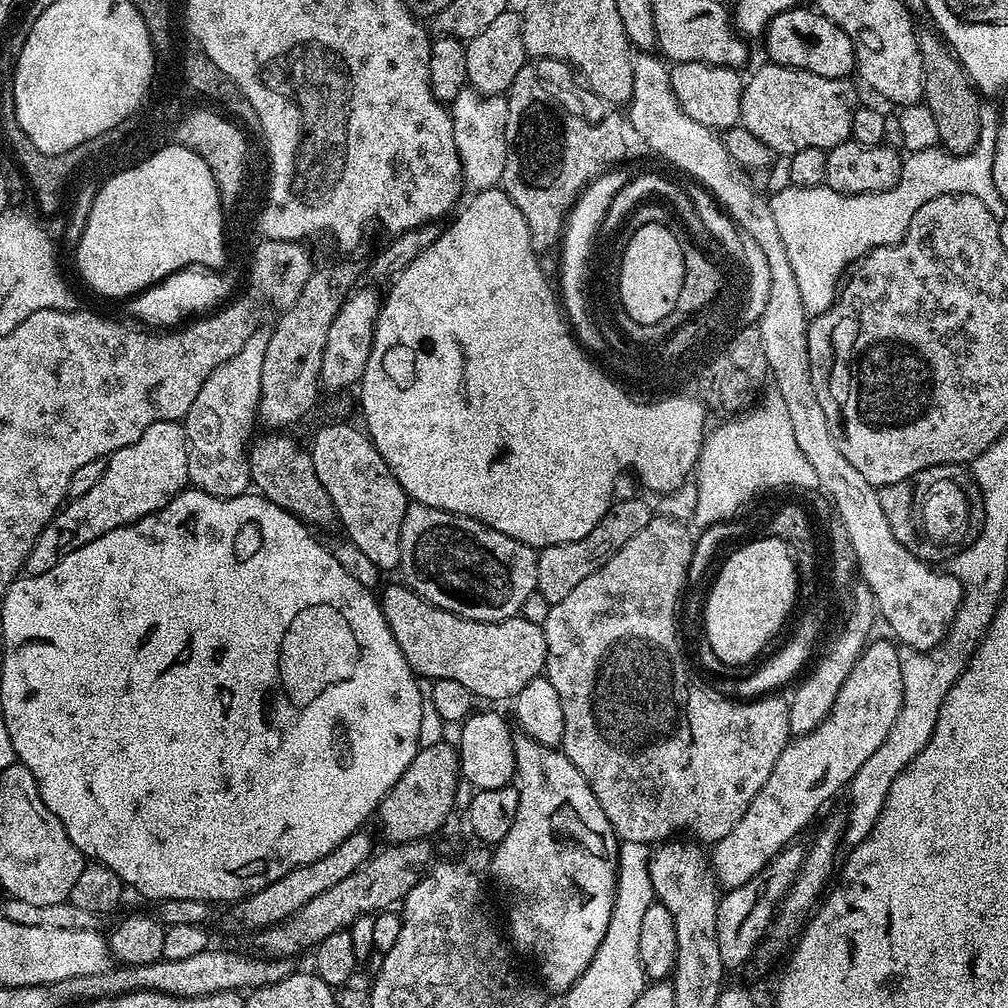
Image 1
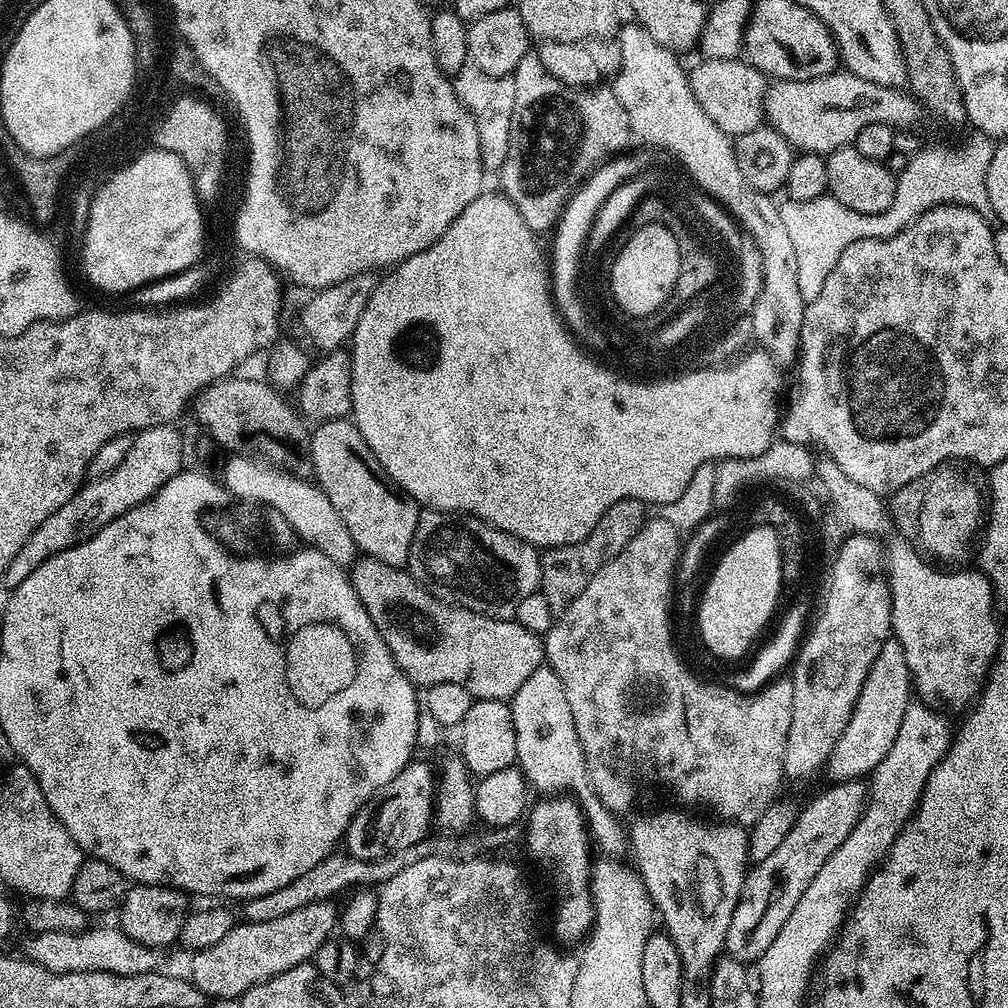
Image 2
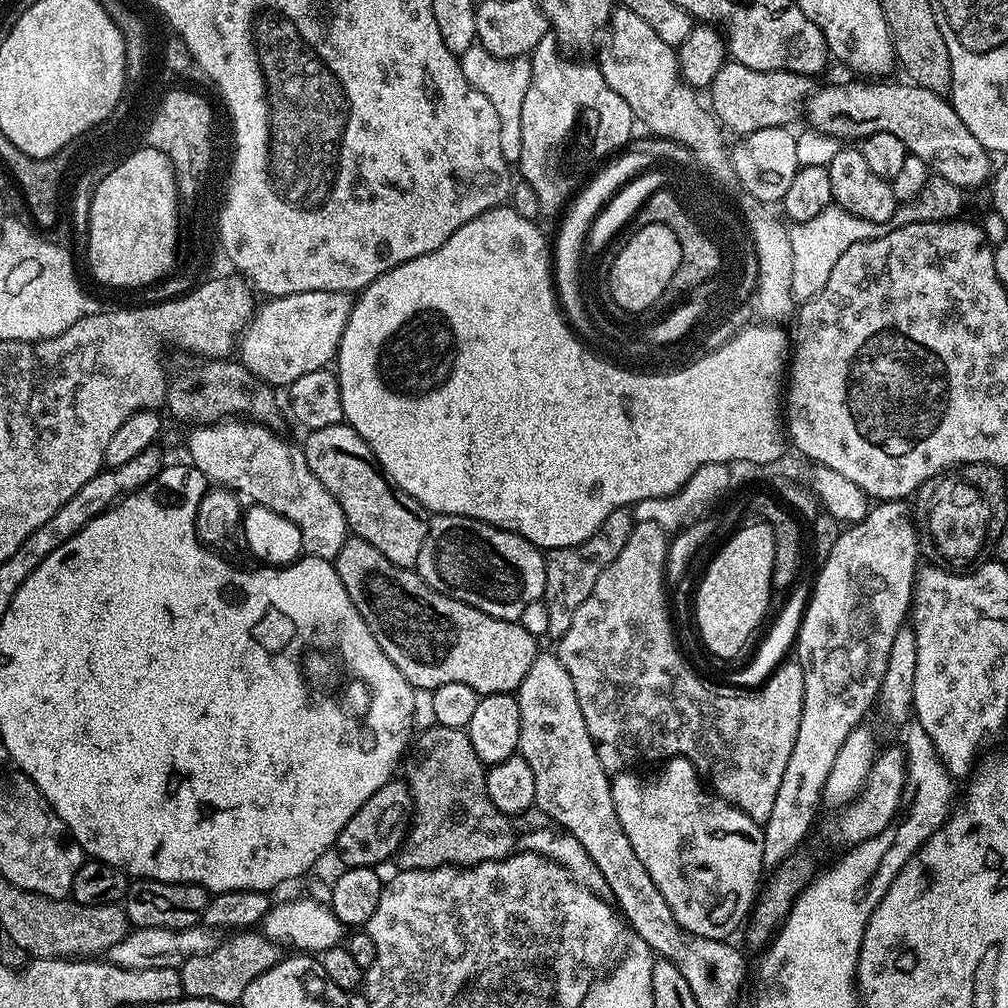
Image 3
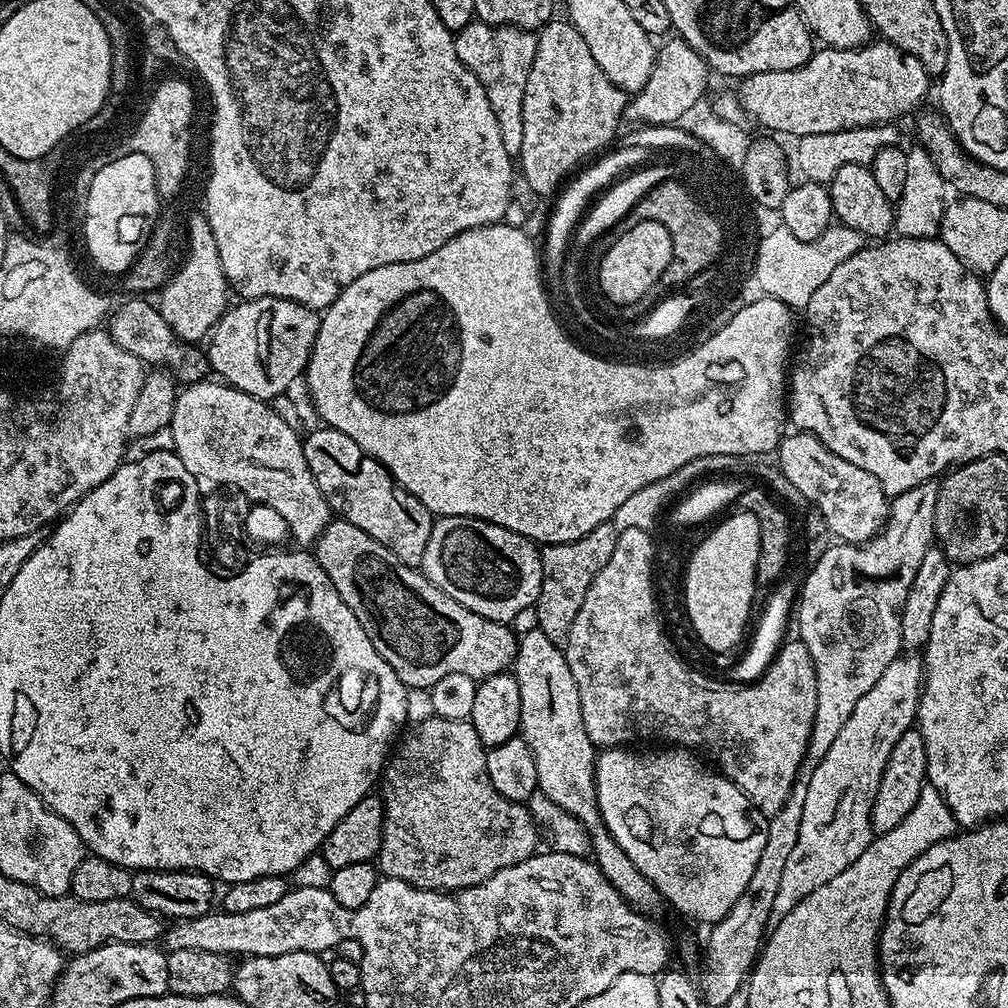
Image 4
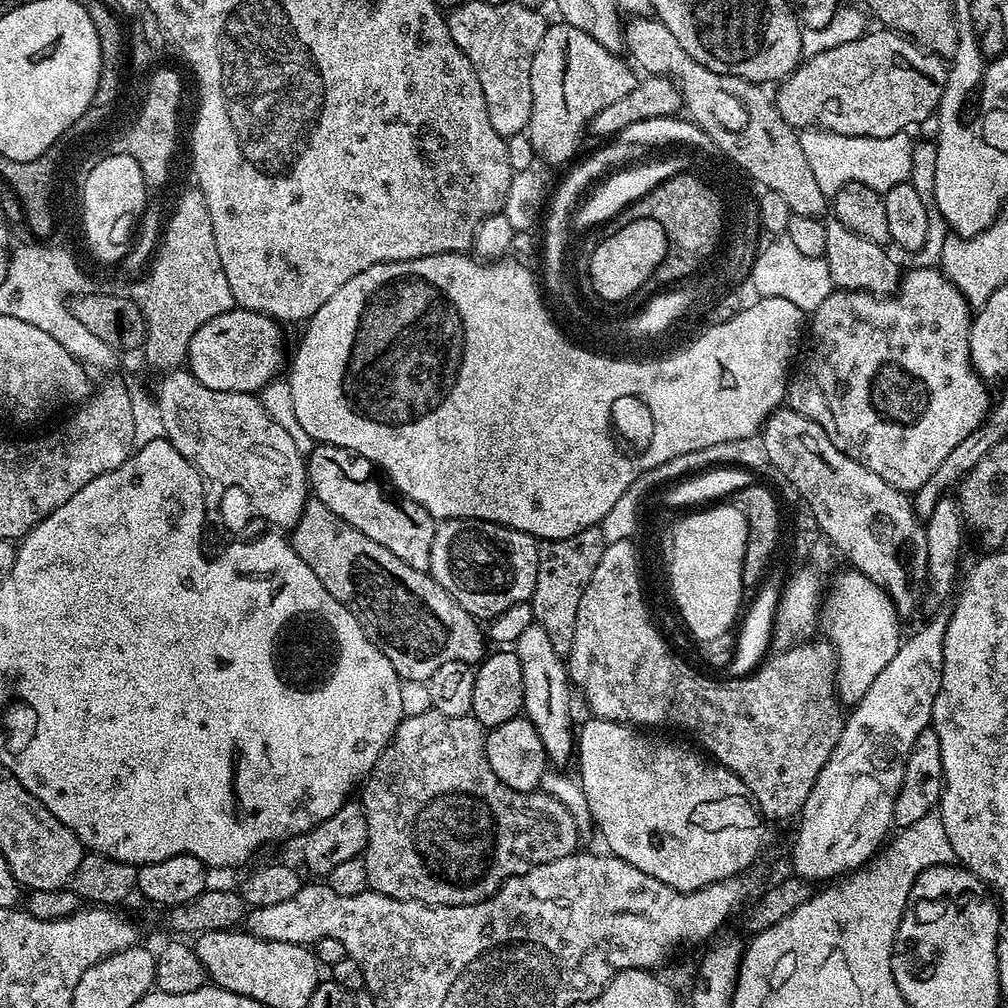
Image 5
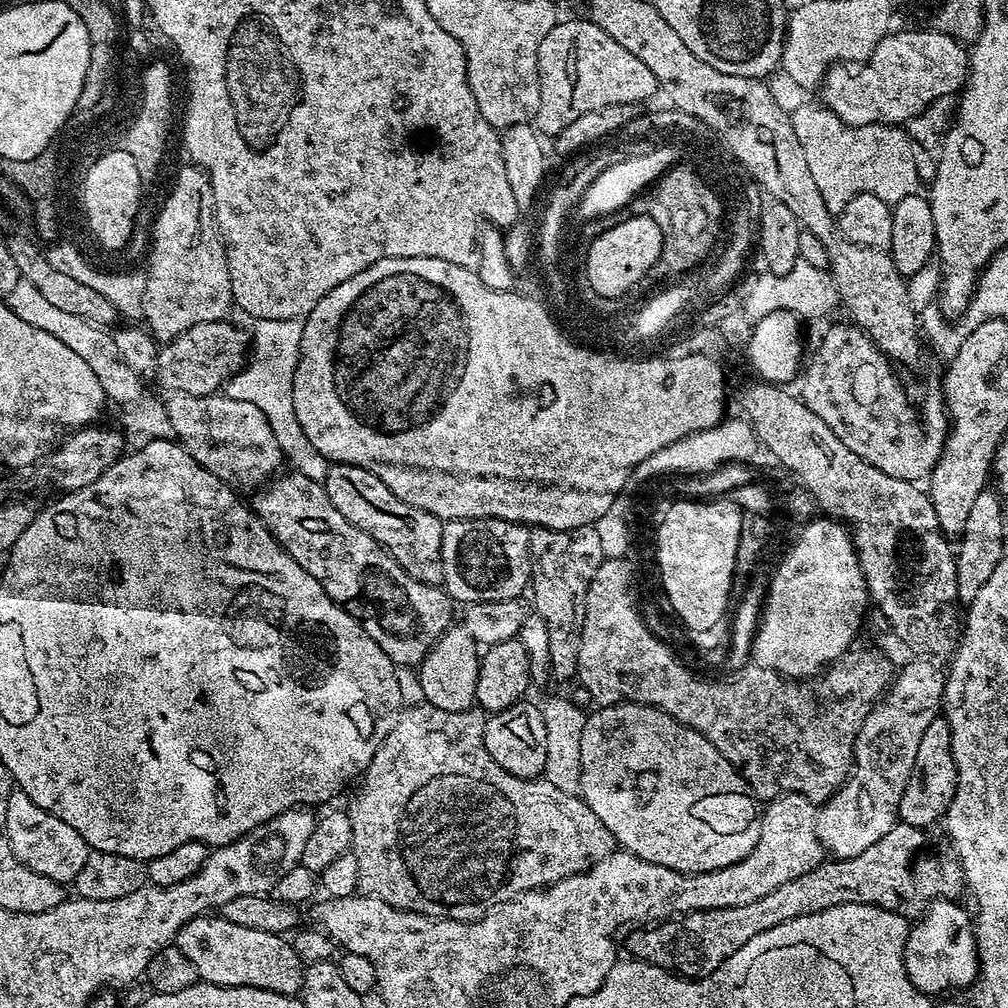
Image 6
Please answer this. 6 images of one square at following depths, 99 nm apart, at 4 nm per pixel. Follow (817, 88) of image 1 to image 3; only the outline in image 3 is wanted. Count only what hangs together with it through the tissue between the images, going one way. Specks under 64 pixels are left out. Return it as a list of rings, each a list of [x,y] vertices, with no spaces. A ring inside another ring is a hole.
[[[860,82],[864,84],[828,84],[825,88],[820,88],[811,93],[806,101],[806,116],[808,112],[808,120],[813,129],[818,132],[824,132],[827,136],[835,136],[837,140],[844,141],[853,141],[850,140],[854,136],[855,138],[863,138],[865,136],[869,136],[870,134],[874,134],[875,132],[885,132],[886,134],[894,134],[894,138],[898,138],[898,142],[902,142],[902,146],[906,146],[908,148],[909,153],[917,155],[918,158],[922,160],[926,165],[928,165],[929,169],[935,175],[940,176],[946,182],[950,182],[954,186],[958,186],[959,188],[963,188],[965,190],[971,190],[971,188],[980,188],[989,183],[990,177],[994,172],[994,163],[992,164],[993,157],[990,155],[988,151],[982,146],[982,142],[978,142],[978,138],[974,138],[974,134],[970,134],[970,130],[966,130],[966,122],[962,122],[962,118],[958,118],[958,114],[954,110],[954,106],[952,105],[951,99],[945,98],[941,93],[931,92],[930,90],[926,90],[922,86],[918,86],[917,84],[911,82],[903,82],[904,84],[884,84],[888,82]]]

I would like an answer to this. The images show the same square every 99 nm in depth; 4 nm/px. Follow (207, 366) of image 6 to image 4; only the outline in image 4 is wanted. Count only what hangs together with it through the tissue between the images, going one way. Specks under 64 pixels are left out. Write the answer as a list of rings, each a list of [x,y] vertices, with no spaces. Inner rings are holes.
[[[258,298],[257,300],[240,300],[235,306],[229,307],[207,337],[206,355],[208,366],[213,373],[217,372],[223,383],[242,390],[254,398],[265,402],[275,401],[289,391],[288,387],[296,379],[305,375],[308,359],[320,329],[320,316],[317,309],[308,308],[293,300],[282,298]]]

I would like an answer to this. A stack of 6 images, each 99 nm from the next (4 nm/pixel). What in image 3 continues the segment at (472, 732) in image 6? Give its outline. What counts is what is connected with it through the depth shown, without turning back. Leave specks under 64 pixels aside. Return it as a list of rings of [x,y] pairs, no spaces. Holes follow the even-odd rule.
[[[436,724],[419,734],[402,764],[402,772],[408,775],[412,813],[398,849],[399,867],[407,870],[471,866],[512,855],[518,832],[512,829],[510,817],[490,802],[484,781],[486,768],[474,754],[467,731]]]

